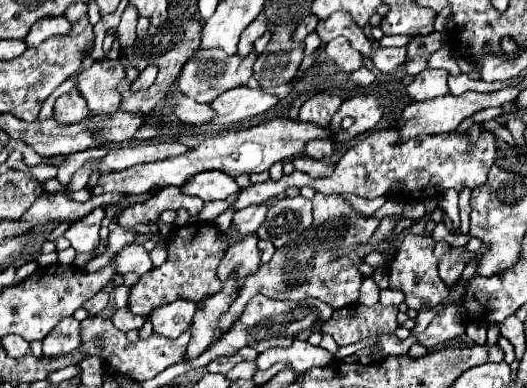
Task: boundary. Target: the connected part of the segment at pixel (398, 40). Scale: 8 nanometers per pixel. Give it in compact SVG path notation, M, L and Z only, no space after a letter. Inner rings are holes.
M391 35L384 36L379 40L379 45L382 47L406 47L411 41L411 37L406 35Z

